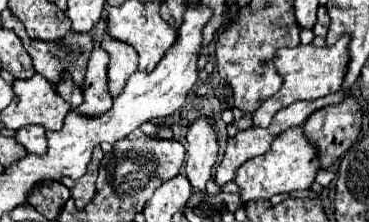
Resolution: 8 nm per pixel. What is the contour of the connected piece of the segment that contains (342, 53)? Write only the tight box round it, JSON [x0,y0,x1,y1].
[254,34,350,126]

